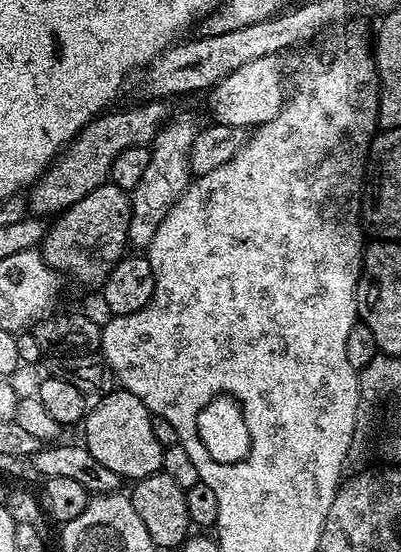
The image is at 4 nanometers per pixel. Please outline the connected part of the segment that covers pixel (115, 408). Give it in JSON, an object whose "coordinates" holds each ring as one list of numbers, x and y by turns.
{"coordinates":[[115,389,110,395,103,395,99,403,89,408,84,420,86,439,84,445,96,461,106,468,112,469,123,481,137,481,157,475,162,469,162,453,164,448,156,441,156,433,152,433,151,413,132,393]]}

